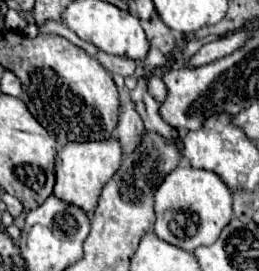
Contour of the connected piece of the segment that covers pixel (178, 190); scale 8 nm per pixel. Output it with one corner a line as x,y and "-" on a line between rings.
180,164
164,178
154,200
156,200
154,232
158,234
158,238
188,252
194,252
198,246
212,244
232,218
232,192
226,186
226,182
210,170
204,168
194,170
188,164

